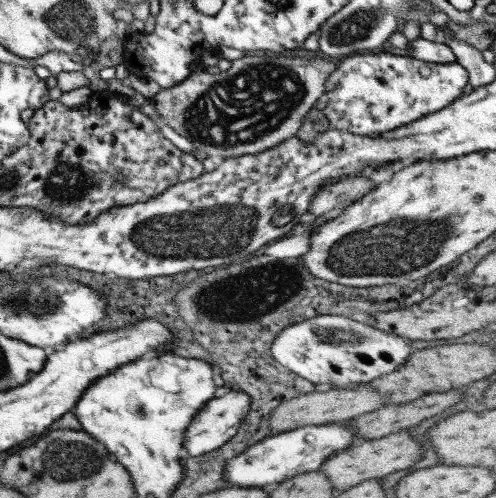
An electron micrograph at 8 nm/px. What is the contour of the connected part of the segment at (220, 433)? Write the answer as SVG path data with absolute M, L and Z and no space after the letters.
M224 390L209 399L199 412L191 417L191 423L187 424L187 431L183 431L183 448L192 457L219 448L221 444L227 444L231 436L235 436L238 424L247 415L249 400L247 394L241 390Z

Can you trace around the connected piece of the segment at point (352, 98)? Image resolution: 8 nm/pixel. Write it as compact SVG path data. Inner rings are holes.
M362 52L337 62L335 72L325 80L325 92L317 101L325 99L321 112L332 129L367 136L414 123L419 117L445 108L463 94L467 82L467 71L455 60L435 64L405 55Z

